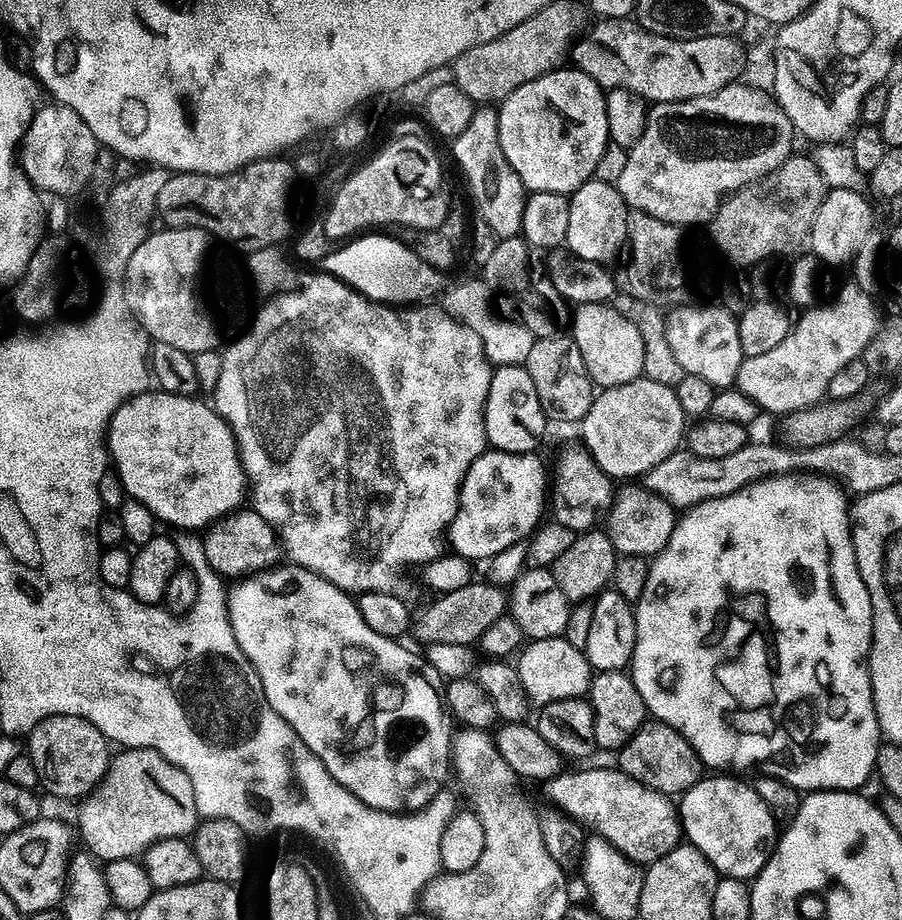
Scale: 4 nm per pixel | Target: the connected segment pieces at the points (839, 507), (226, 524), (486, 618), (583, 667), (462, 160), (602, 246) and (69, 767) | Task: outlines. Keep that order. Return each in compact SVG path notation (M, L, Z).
M793 474L791 476L766 476L763 480L754 482L734 494L726 494L722 498L710 498L706 502L696 504L687 509L677 519L674 530L670 534L670 542L658 555L651 557L649 563L649 577L646 578L645 589L642 590L640 600L634 604L636 610L636 641L634 642L634 654L630 665L630 675L638 694L642 694L642 702L648 708L649 717L653 721L670 726L690 742L690 746L698 754L701 765L708 770L731 770L740 774L743 768L752 768L755 764L773 764L770 774L790 786L794 786L801 793L819 792L821 790L860 790L867 782L868 775L873 775L876 766L876 755L882 743L880 723L874 710L874 698L872 697L872 683L868 673L868 651L872 645L872 607L870 606L870 594L866 590L866 582L862 582L862 574L858 574L858 562L854 558L854 546L852 545L852 532L850 525L850 500L841 490L841 487L831 479L819 474Z
M237 510L229 516L223 516L215 524L209 524L203 533L204 557L221 578L245 578L281 563L282 545L276 529L255 510L244 511Z
M474 580L471 584L459 587L458 590L439 595L422 614L415 619L412 634L422 641L423 645L445 642L451 645L475 645L485 632L487 626L498 617L505 615L508 608L508 596L501 585L491 581L479 582Z
M564 636L529 641L520 650L516 667L525 697L536 706L562 698L585 697L594 675L594 669L583 650L575 648Z
M492 106L477 107L474 118L470 118L470 126L466 126L462 134L455 136L451 144L452 156L460 163L460 168L468 179L476 212L484 219L485 226L493 232L493 237L505 240L511 236L520 236L526 189L522 178L514 174L510 162L506 162L502 154L498 138L497 109Z
M595 178L587 180L578 190L571 193L568 205L570 206L570 227L566 230L564 244L571 249L578 258L586 258L590 262L607 265L620 252L620 247L625 247L628 238L628 203L615 184L607 184Z
M51 716L38 722L38 726L34 726L34 730L28 733L26 743L28 743L26 754L34 762L34 770L38 770L39 787L45 788L50 795L57 796L60 800L76 802L90 795L99 786L108 769L110 742L98 730L98 726L77 716Z

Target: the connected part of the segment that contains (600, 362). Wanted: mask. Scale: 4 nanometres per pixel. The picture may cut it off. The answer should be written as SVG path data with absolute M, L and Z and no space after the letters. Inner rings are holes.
M611 303L579 305L570 316L570 334L582 354L582 362L586 362L593 385L605 389L641 379L642 334L638 334L638 326Z

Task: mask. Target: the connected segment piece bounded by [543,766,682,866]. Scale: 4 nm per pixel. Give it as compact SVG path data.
M619 767L580 768L577 772L561 770L557 776L548 779L543 788L555 807L584 825L585 829L594 829L595 835L609 840L619 852L626 854L626 858L630 858L635 864L647 866L658 862L658 858L670 854L670 850L674 850L677 844L681 843L682 829L677 805L663 792L655 792L653 788L648 788L634 777L621 772Z

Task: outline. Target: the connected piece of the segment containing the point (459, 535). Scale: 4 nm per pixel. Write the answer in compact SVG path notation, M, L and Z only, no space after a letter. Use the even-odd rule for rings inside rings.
M485 450L480 456L476 456L472 465L468 467L468 472L464 475L464 480L460 483L460 498L456 505L456 513L452 518L451 524L446 528L446 540L452 543L451 551L457 556L465 556L469 562L487 562L491 560L494 554L498 554L502 550L506 550L512 544L519 544L526 537L534 532L537 526L541 523L542 517L540 514L546 508L546 490L544 494L544 468L539 460L539 455L536 452L498 452L495 450Z

